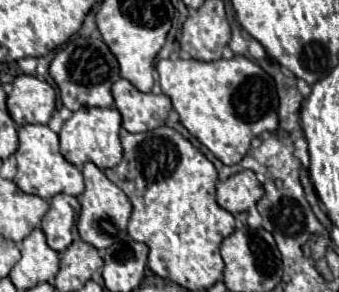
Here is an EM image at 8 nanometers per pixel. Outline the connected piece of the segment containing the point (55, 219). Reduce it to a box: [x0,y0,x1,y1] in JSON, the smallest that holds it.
[41,195,75,253]

